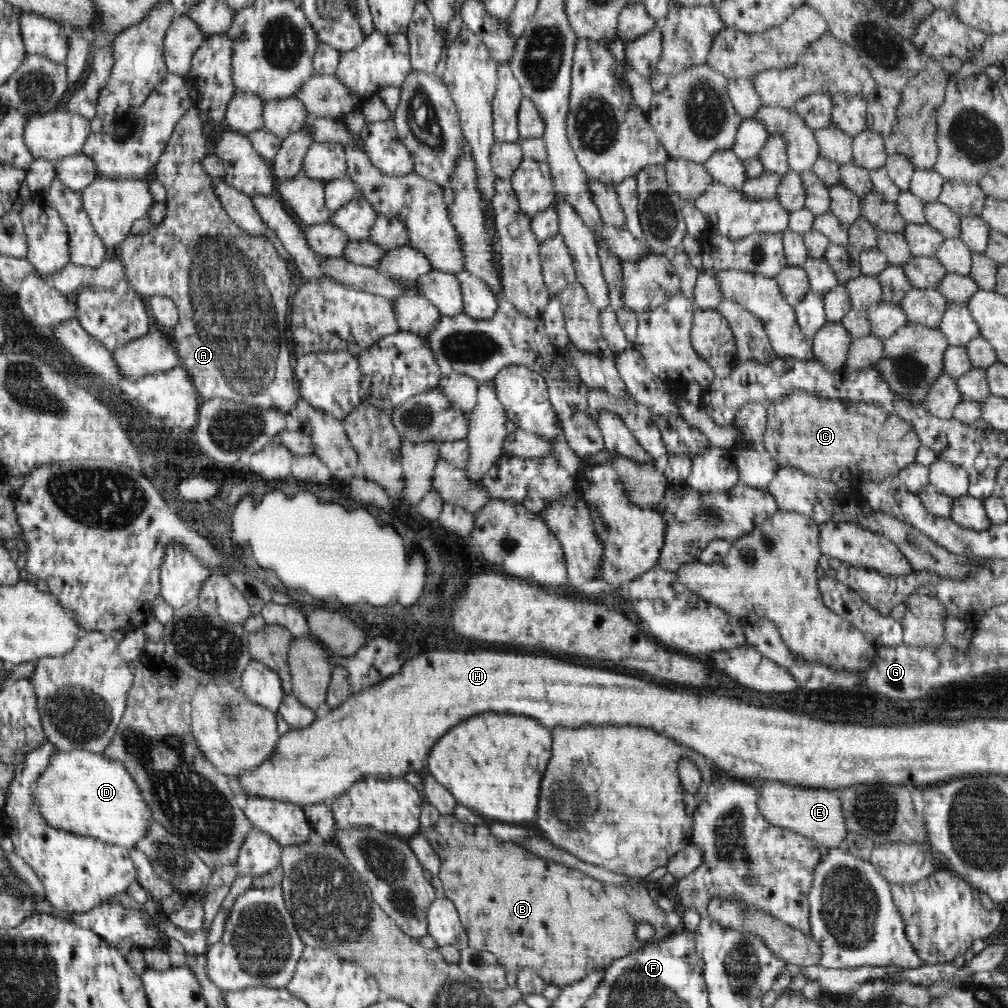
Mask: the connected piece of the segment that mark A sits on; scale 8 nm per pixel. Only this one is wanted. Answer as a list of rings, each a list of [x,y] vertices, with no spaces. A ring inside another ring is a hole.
[[[194,104],[190,106],[190,110],[184,114],[184,116],[178,121],[178,124],[174,127],[174,130],[172,131],[172,136],[170,137],[170,140],[167,142],[167,145],[164,147],[164,150],[162,151],[162,154],[160,155],[160,160],[157,161],[157,163],[154,166],[153,171],[156,173],[156,179],[162,183],[162,186],[166,189],[166,200],[165,204],[167,207],[167,217],[164,218],[164,223],[160,227],[152,227],[150,228],[150,231],[146,233],[146,236],[134,236],[130,234],[118,247],[118,254],[120,255],[120,262],[123,264],[124,270],[125,270],[125,279],[126,282],[129,283],[129,286],[132,287],[139,295],[141,296],[147,296],[147,295],[162,295],[167,298],[170,298],[174,305],[178,308],[178,315],[179,319],[177,322],[177,325],[173,327],[171,336],[174,336],[174,347],[176,348],[176,353],[178,356],[179,364],[182,367],[185,367],[187,372],[189,373],[189,377],[191,378],[192,384],[194,385],[194,388],[196,389],[196,392],[199,394],[200,398],[202,400],[205,399],[211,399],[214,397],[220,397],[223,399],[232,399],[232,402],[236,403],[246,403],[250,406],[257,406],[258,408],[267,408],[268,410],[279,410],[280,412],[285,412],[285,414],[293,415],[294,420],[294,408],[296,408],[296,402],[298,402],[298,396],[299,396],[299,387],[297,386],[297,381],[295,380],[295,373],[293,372],[293,365],[295,358],[293,358],[292,354],[292,344],[290,343],[290,336],[289,336],[289,312],[290,312],[290,280],[292,278],[290,277],[290,271],[288,271],[288,262],[282,259],[280,257],[280,254],[276,251],[276,248],[274,247],[274,244],[272,242],[268,242],[264,237],[262,238],[256,238],[250,236],[246,231],[243,231],[240,229],[228,216],[227,212],[222,209],[222,205],[220,205],[220,202],[216,200],[216,195],[214,195],[214,189],[212,189],[212,177],[208,176],[208,173],[206,173],[206,169],[202,168],[202,160],[204,158],[208,158],[208,144],[206,144],[206,137],[204,137],[204,132],[202,129],[204,128],[204,124],[202,123],[202,120],[198,116],[199,111],[195,107]]]

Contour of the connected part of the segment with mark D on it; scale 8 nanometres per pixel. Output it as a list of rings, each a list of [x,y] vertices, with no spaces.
[[[87,750],[60,751],[49,756],[48,764],[32,788],[37,812],[48,826],[80,836],[97,838],[104,843],[132,848],[145,837],[151,818],[150,807],[144,802],[138,785],[120,761],[110,760],[103,753]]]

